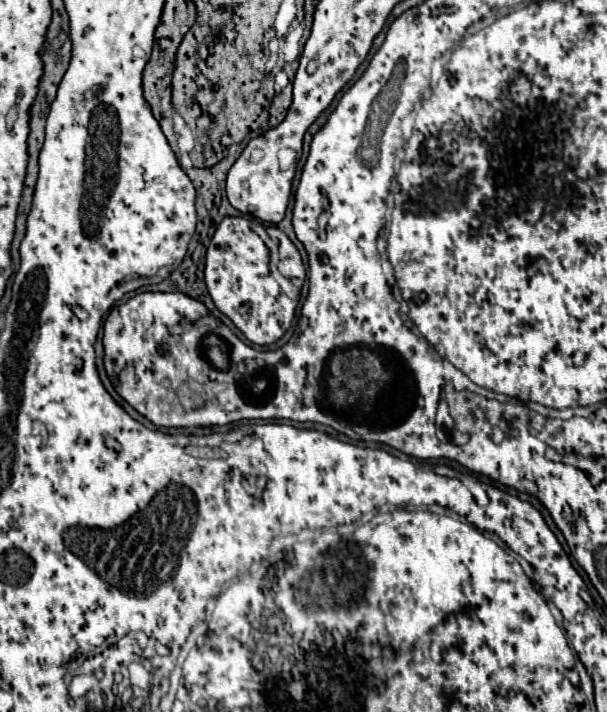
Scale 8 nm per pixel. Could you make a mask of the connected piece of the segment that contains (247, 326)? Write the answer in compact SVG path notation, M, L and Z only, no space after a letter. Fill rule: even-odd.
M224 218L206 255L206 286L216 308L254 344L278 342L294 320L306 270L298 248L276 226L260 226L248 218Z

